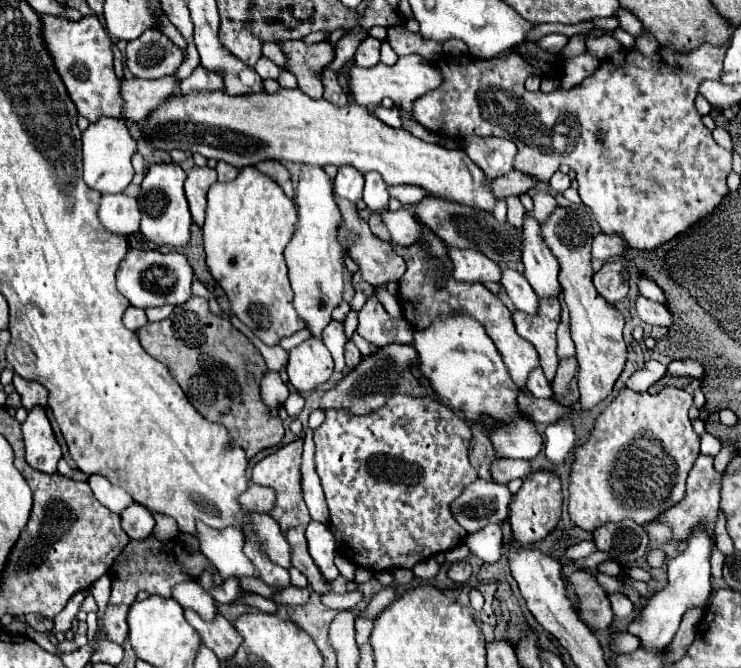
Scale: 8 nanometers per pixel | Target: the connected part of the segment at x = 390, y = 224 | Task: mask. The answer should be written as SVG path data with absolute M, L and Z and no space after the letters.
M404 207L398 209L398 211L388 211L388 209L382 211L382 221L386 223L386 227L392 235L392 241L402 245L402 247L412 245L422 235L420 225L414 221L410 211L404 209Z

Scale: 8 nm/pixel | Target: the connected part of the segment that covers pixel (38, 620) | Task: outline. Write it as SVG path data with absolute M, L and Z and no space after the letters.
M26 615L26 619L28 619L28 623L36 629L36 631L40 631L40 633L48 633L52 627L54 627L54 623L52 623L52 619L48 619L48 617L38 617L38 615Z

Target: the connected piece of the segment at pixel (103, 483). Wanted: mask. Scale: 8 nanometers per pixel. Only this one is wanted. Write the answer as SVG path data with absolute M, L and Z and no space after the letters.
M92 475L88 479L88 485L94 493L94 497L104 505L108 507L110 511L114 513L120 513L122 509L126 509L130 503L132 503L132 497L122 489L122 487L116 487L112 485L106 477L102 475Z

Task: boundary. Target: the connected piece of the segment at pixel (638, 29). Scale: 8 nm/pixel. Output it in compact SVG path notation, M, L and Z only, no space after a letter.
M618 9L616 17L620 19L620 27L622 27L624 31L628 31L632 37L640 37L640 35L644 33L642 23L640 23L630 11L626 11L626 9Z

